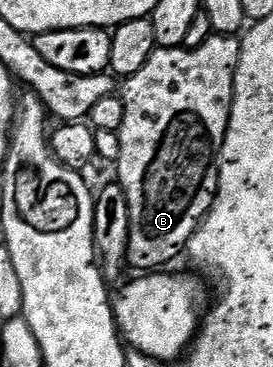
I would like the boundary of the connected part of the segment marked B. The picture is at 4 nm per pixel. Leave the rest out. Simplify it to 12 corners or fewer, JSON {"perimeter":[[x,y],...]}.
{"perimeter":[[241,38],[158,47],[121,88],[131,268],[218,195]]}

